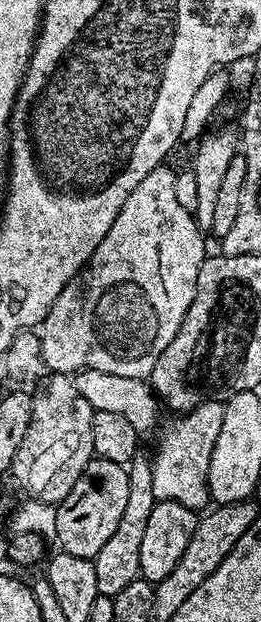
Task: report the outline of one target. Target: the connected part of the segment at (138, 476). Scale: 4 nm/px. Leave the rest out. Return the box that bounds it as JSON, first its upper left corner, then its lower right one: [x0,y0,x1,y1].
[92,455,156,597]

